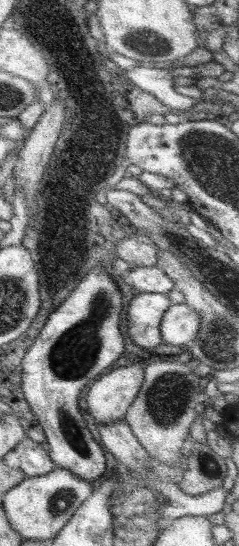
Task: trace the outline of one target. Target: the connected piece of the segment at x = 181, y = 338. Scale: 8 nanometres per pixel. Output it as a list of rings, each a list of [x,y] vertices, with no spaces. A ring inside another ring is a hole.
[[[186,303],[172,304],[162,316],[160,335],[166,345],[187,348],[200,330],[200,315]]]

